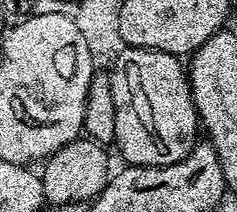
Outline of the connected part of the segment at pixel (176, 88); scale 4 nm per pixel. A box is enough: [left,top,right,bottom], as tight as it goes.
[108,46,199,166]

